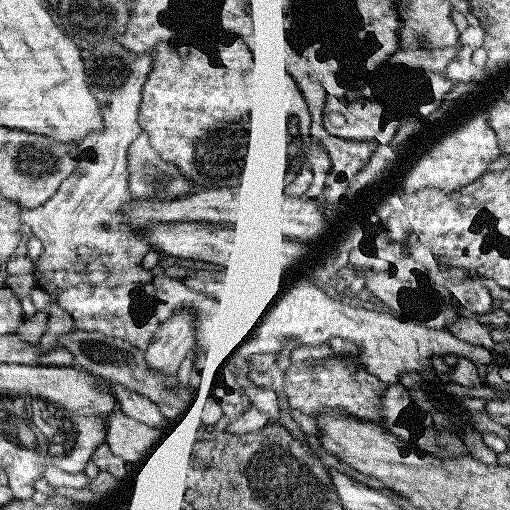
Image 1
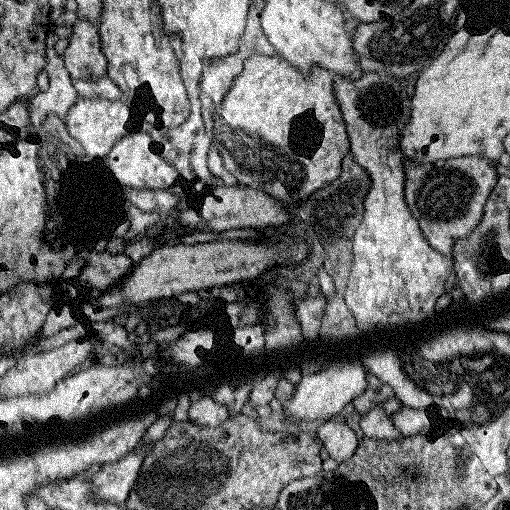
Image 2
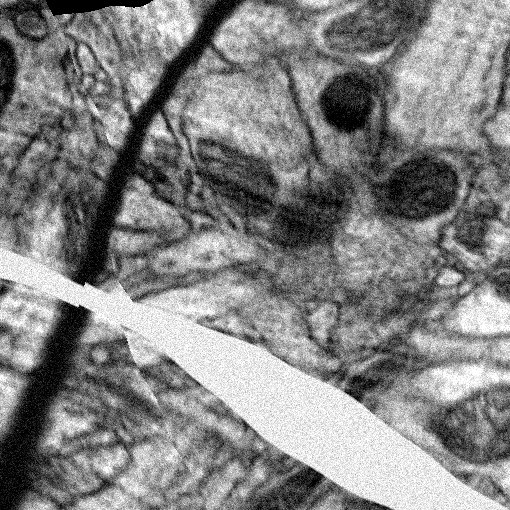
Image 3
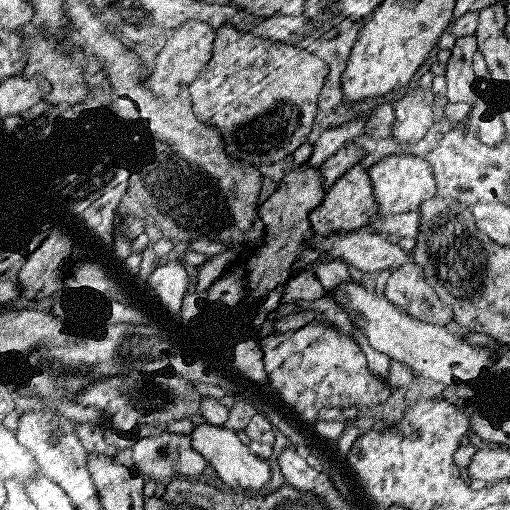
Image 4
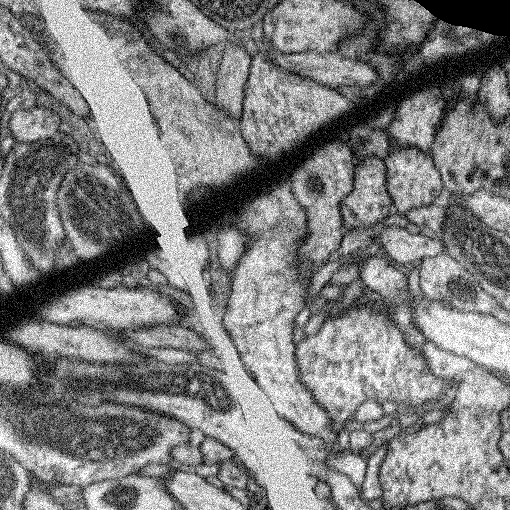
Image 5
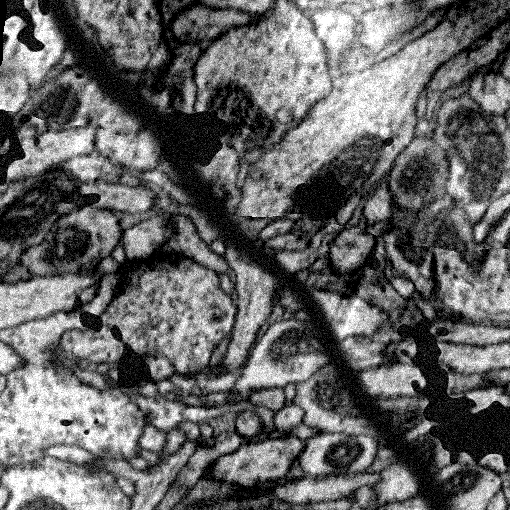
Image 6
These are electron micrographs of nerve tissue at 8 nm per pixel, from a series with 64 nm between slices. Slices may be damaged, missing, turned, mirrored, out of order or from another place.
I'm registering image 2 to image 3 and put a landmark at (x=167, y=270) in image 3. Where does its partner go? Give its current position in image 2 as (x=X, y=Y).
(x=170, y=229)

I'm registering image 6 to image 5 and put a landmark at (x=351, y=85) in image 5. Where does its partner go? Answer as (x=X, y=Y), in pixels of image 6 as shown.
(x=198, y=39)

